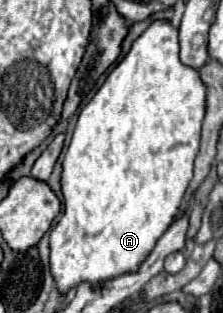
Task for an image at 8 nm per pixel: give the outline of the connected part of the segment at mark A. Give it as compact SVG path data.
M154 20L134 40L124 60L114 66L106 82L78 114L62 170L64 214L50 232L50 268L60 294L66 294L84 280L98 284L106 278L134 272L150 254L156 240L174 222L192 180L204 114L206 84L196 68L180 62L178 28L170 20Z

